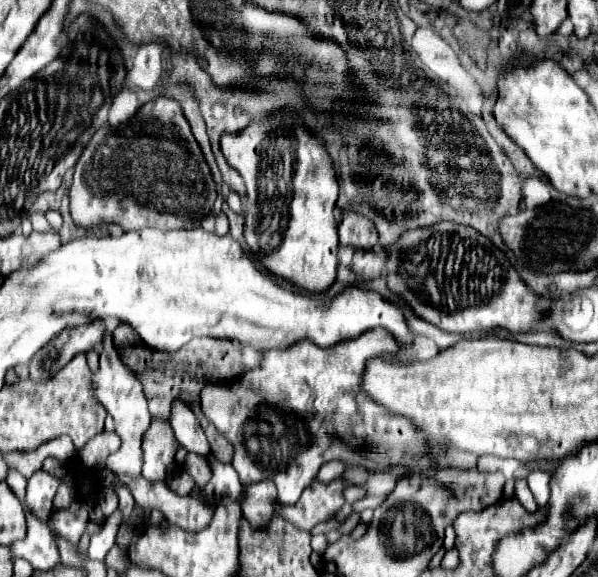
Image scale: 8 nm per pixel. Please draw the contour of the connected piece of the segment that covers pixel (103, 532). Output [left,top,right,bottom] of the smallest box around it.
[88,509,121,561]

